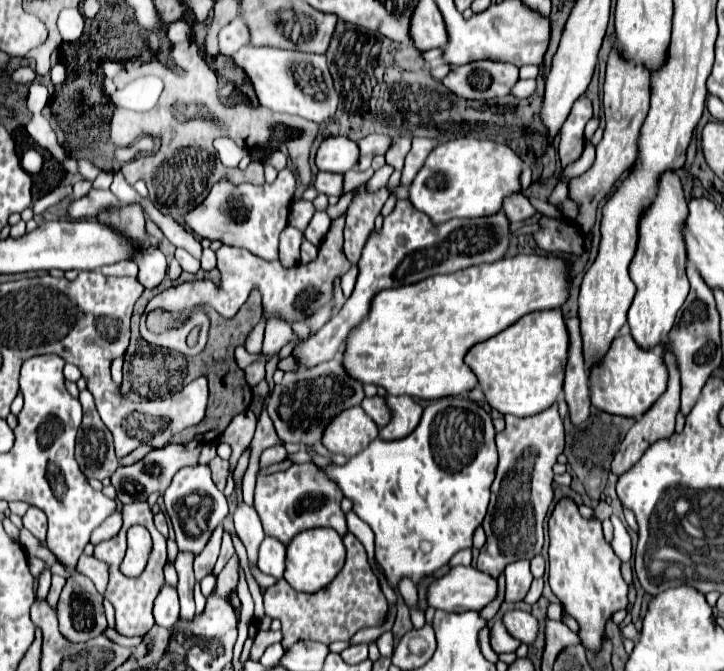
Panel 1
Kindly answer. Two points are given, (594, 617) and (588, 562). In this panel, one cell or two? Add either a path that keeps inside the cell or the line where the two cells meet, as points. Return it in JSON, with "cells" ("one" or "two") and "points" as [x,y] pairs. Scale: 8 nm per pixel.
{"cells":"one","points":[[595,609],[579,580]]}

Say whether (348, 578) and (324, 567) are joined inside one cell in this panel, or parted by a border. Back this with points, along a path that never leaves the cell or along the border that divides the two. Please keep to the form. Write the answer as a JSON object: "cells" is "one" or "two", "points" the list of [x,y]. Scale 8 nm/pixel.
{"cells":"two","points":[[283,579],[294,590],[300,592],[314,593],[325,588],[344,567],[347,550],[344,546],[343,537]]}

